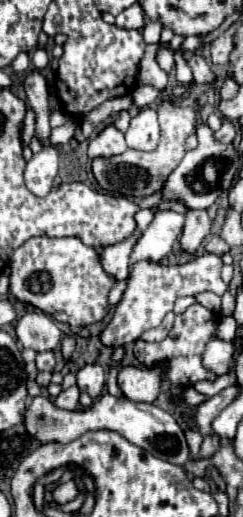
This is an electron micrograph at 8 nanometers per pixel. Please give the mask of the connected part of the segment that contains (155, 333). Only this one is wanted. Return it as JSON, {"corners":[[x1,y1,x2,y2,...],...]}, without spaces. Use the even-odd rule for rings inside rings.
{"corners":[[174,312,166,314,164,320,162,320,162,324,160,324,158,328,150,328,150,330,146,330,140,338,146,340,146,342,160,342,160,340,164,340,164,338,168,336,172,324,174,324]]}

